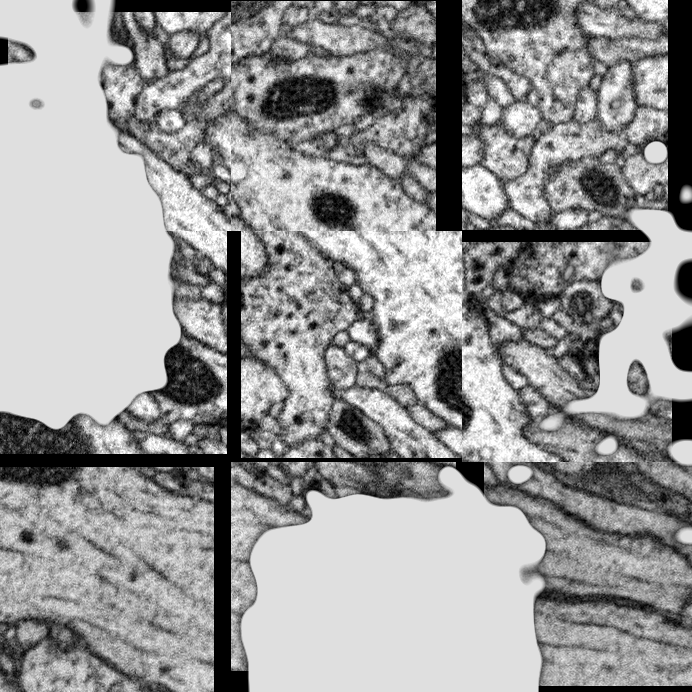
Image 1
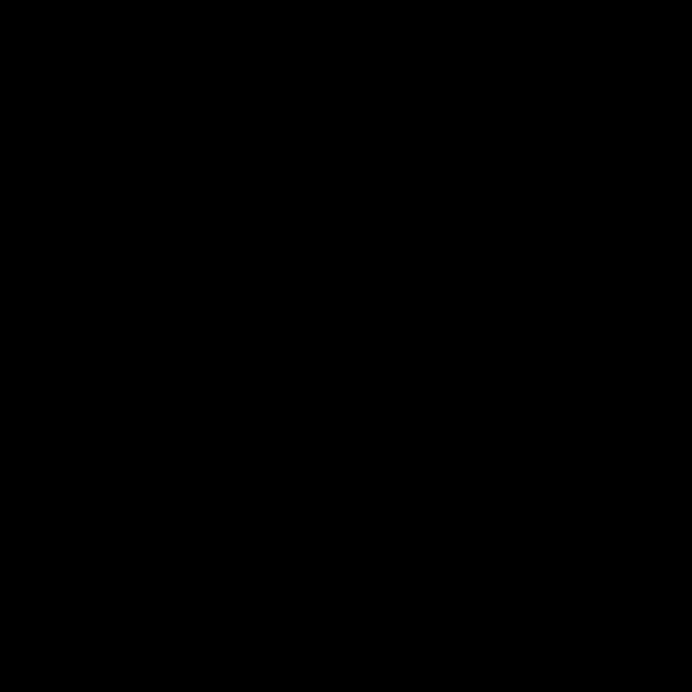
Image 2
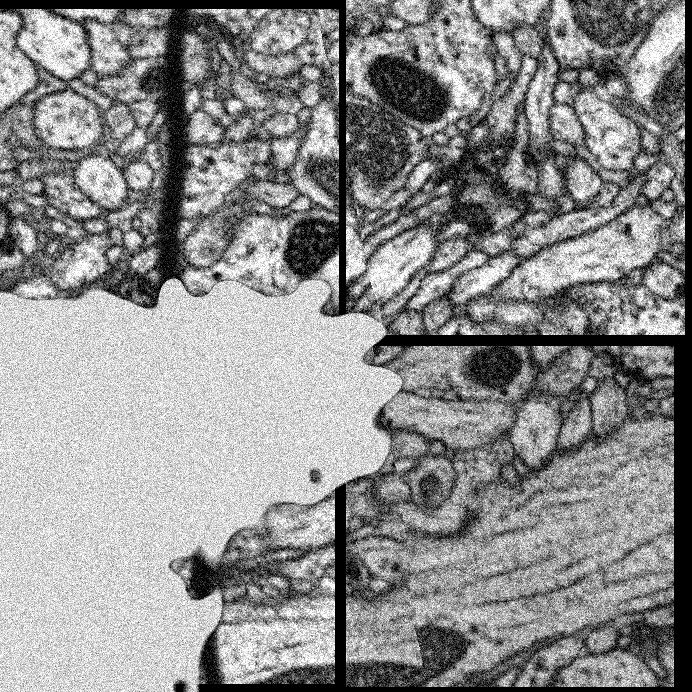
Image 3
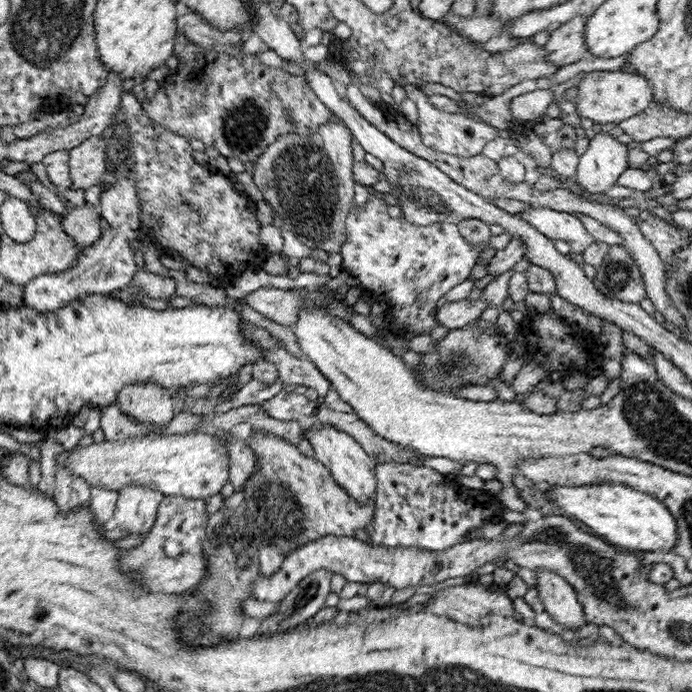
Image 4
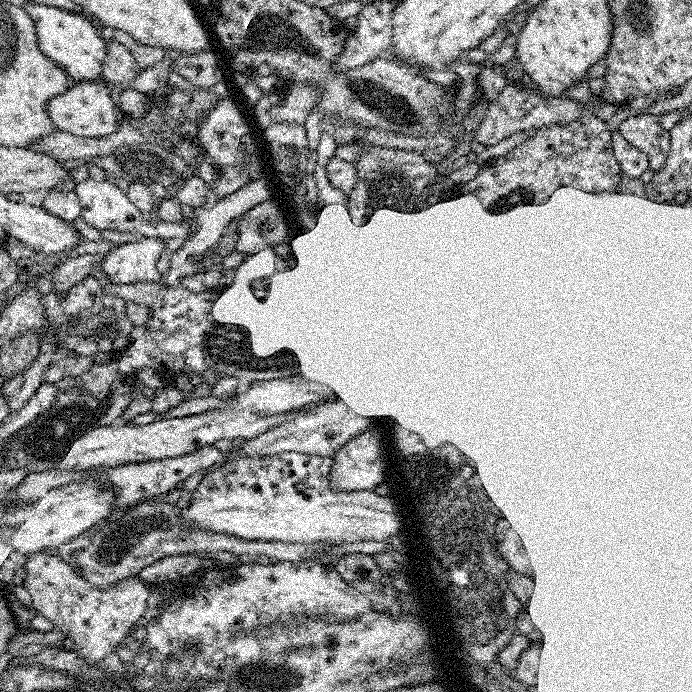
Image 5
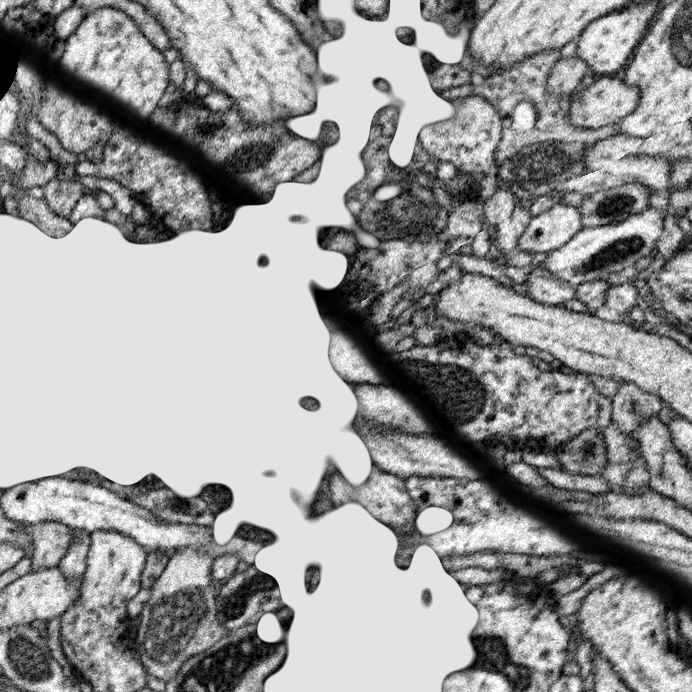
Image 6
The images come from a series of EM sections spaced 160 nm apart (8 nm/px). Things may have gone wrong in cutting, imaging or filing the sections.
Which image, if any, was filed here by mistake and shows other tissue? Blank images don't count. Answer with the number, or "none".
none

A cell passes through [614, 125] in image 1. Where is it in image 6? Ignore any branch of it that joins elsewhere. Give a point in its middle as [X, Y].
[545, 233]

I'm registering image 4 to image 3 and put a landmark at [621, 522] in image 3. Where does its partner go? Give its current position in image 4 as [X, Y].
[36, 555]

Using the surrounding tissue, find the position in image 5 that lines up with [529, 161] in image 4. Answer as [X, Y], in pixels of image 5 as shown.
[162, 173]

